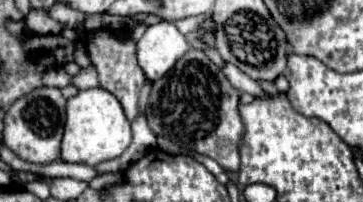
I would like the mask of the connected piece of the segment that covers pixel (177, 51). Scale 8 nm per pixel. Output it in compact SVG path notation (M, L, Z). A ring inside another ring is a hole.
M157 22L149 26L137 42L137 60L149 80L157 80L171 70L189 48L191 44L173 22Z

